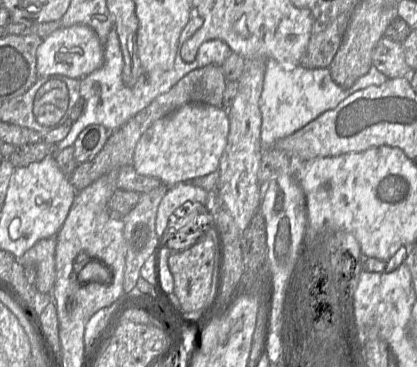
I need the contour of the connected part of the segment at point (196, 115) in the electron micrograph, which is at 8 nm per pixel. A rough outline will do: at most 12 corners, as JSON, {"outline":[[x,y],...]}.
{"outline":[[191,103],[156,121],[131,166],[174,186],[219,169],[227,109]]}

